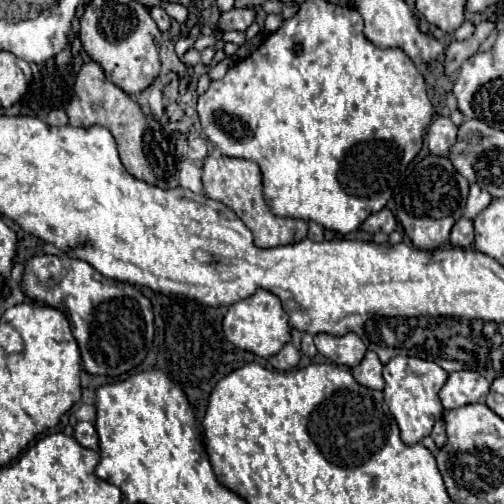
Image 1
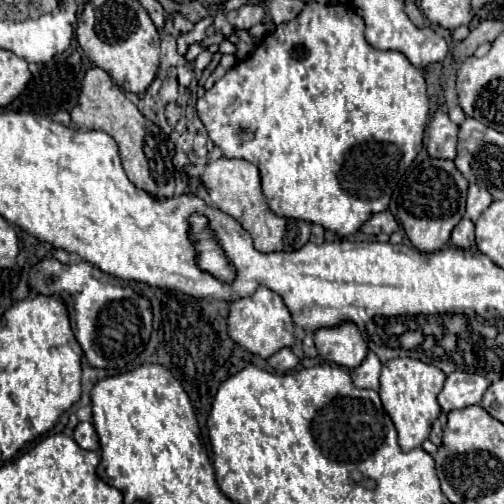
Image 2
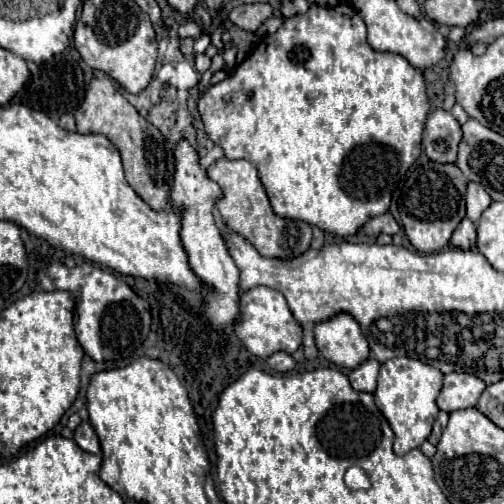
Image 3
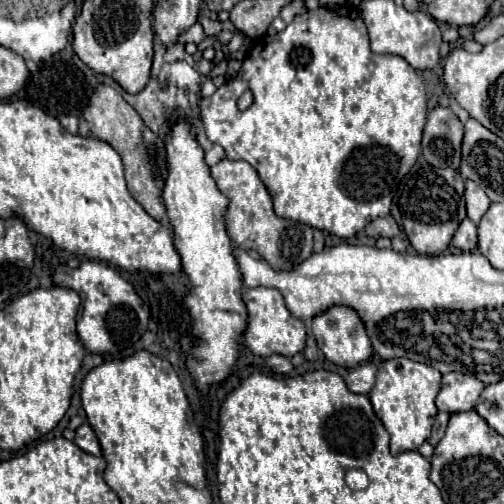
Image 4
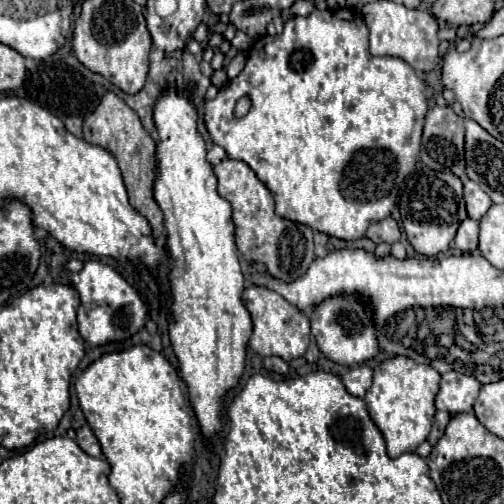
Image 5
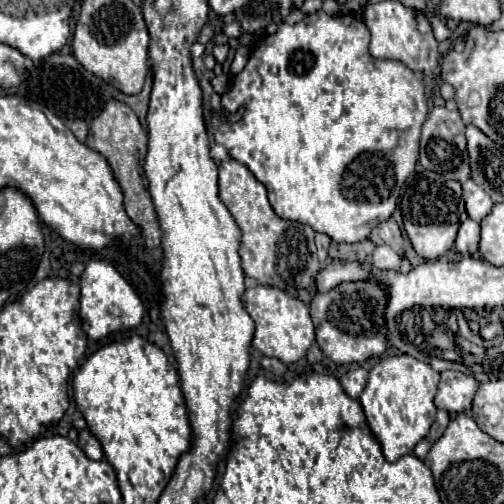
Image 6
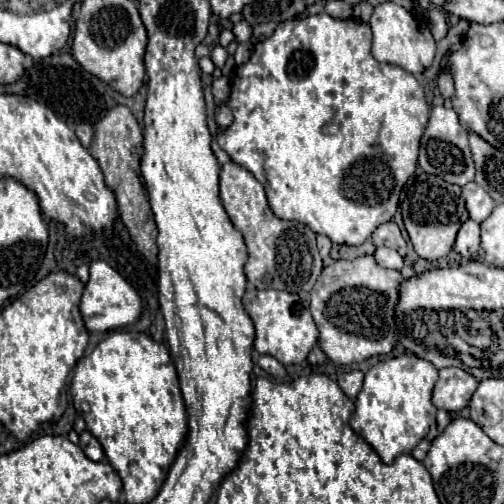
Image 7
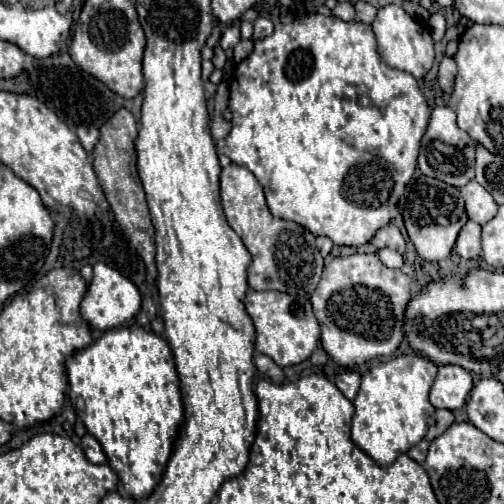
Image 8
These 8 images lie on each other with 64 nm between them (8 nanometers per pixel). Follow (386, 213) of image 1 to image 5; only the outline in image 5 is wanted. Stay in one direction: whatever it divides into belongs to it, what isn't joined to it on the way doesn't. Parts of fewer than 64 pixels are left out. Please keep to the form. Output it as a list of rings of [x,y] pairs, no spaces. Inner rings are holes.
[[[386,218],[386,220],[380,220],[376,224],[372,224],[368,228],[368,234],[366,234],[370,240],[374,240],[376,244],[378,242],[396,242],[401,238],[401,229],[397,222],[394,222],[394,218]]]

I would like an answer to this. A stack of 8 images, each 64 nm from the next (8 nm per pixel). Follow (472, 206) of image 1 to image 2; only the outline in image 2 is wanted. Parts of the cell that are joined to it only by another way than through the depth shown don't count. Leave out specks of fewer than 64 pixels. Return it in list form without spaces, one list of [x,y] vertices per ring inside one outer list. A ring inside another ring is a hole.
[[[470,184],[468,204],[466,204],[466,218],[476,222],[478,216],[490,206],[490,202],[492,202],[492,196],[484,188],[478,188],[476,184]]]

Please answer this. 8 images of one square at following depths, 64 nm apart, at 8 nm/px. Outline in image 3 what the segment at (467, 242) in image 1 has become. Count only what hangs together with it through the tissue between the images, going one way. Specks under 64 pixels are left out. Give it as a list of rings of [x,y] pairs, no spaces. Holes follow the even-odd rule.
[[[464,218],[458,224],[456,232],[452,234],[450,244],[456,246],[456,248],[464,248],[464,250],[474,248],[474,244],[476,244],[476,226],[474,226],[474,222],[470,222],[468,218]]]

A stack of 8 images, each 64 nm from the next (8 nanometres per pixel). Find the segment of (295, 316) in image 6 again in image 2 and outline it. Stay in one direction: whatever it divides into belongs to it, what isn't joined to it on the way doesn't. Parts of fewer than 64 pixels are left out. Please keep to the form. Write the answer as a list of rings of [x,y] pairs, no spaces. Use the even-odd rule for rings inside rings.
[[[260,286],[252,296],[240,298],[230,304],[228,336],[240,348],[244,348],[260,358],[270,358],[280,348],[294,344],[294,322],[292,322],[288,308],[282,302],[282,298],[276,292]]]

